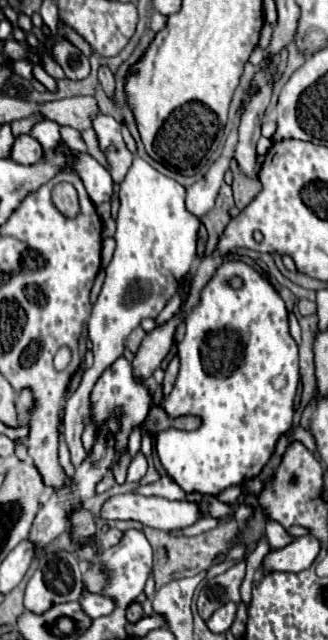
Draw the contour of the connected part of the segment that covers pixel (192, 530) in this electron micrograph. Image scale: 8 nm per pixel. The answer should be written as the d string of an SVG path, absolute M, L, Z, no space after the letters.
M224 516L222 518L201 518L192 526L189 526L184 529L172 530L170 531L170 533L175 536L195 536L217 527L221 521L224 521L226 519L227 516Z

